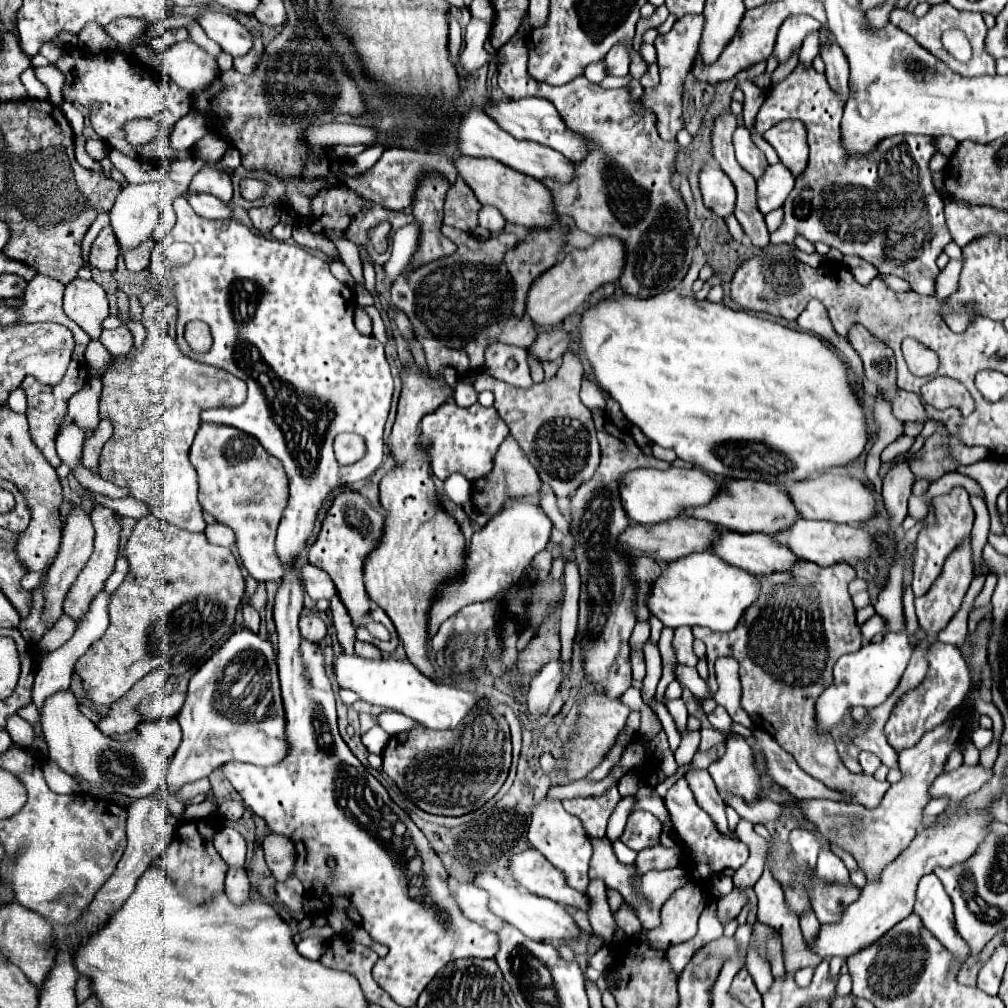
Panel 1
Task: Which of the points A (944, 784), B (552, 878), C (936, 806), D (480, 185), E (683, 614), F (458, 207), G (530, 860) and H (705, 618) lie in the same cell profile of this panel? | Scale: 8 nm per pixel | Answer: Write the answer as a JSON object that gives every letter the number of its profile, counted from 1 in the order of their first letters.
{"A":1,"B":2,"C":3,"D":4,"E":5,"F":6,"G":2,"H":5}

